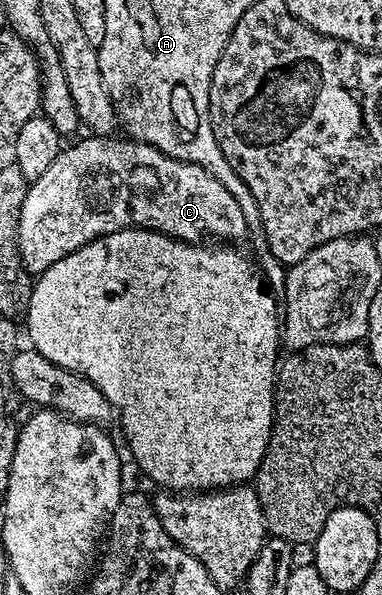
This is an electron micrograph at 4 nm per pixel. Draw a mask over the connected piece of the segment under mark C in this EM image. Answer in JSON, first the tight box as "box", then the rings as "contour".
{"box":[18,135,250,275],"contour":[[[85,135],[72,146],[61,148],[58,159],[50,163],[49,169],[34,179],[22,202],[22,216],[18,222],[18,251],[26,271],[33,275],[45,273],[58,259],[66,259],[74,251],[86,247],[96,237],[105,237],[123,229],[153,229],[177,241],[200,243],[204,237],[217,237],[220,243],[240,243],[250,226],[242,207],[202,167],[189,161],[179,161],[144,141],[123,139],[116,141],[113,136],[97,137]]]}

